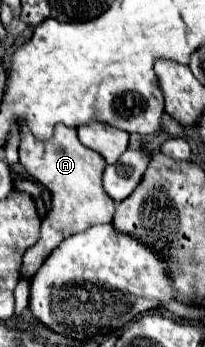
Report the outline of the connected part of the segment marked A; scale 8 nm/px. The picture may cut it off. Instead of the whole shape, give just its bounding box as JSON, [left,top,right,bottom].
[20,120,116,276]

